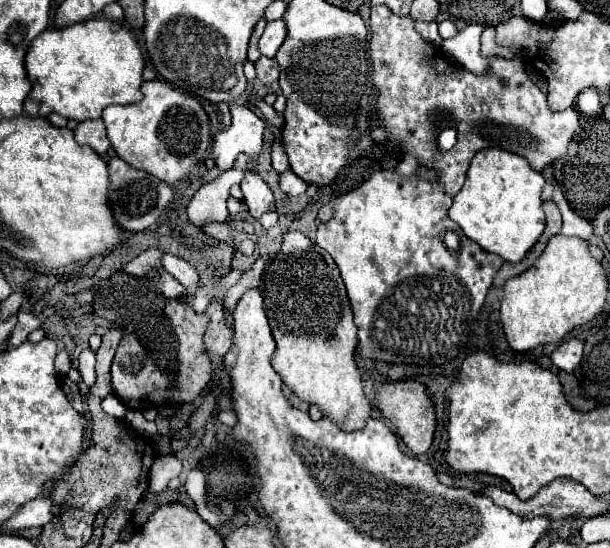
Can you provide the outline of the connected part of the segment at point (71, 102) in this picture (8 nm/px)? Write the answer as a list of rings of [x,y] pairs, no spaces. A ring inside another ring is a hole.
[[[93,18],[65,26],[61,30],[45,30],[33,42],[25,56],[31,92],[25,98],[29,116],[49,116],[57,112],[65,118],[95,120],[109,104],[141,102],[141,82],[145,60],[137,38],[129,28],[107,18]]]

